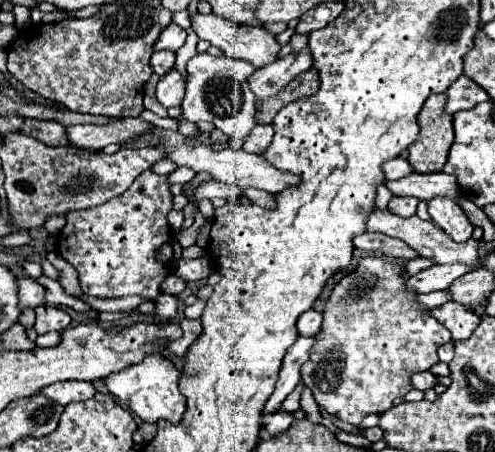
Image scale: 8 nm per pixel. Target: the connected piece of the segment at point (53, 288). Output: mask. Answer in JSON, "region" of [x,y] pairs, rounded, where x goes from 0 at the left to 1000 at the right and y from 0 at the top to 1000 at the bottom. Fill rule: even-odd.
{"region":[[[79,613],[75,617],[91,639],[95,639],[95,670],[99,675],[135,675],[152,688],[176,688],[180,675],[172,675],[164,662],[152,662],[143,653],[135,653],[127,644],[127,635],[111,622],[111,617],[99,617],[99,613]]]}

